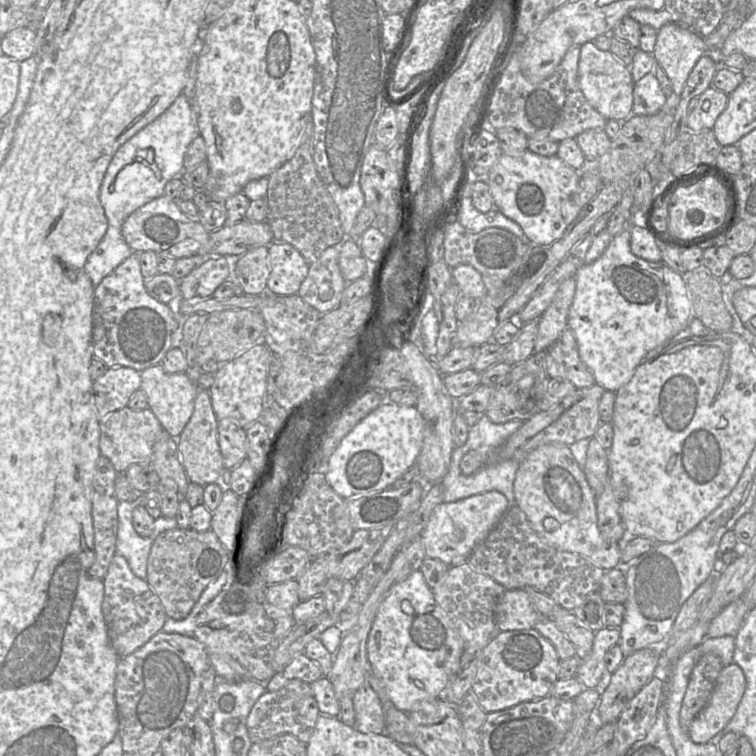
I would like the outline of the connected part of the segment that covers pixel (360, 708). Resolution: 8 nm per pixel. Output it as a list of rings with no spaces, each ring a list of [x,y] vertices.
[[[364,682],[353,694],[355,711],[354,728],[364,734],[385,734],[382,703],[368,682]]]

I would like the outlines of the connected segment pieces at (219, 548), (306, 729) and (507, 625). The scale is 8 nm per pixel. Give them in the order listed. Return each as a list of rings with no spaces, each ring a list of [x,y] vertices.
[[[175,528],[164,531],[156,537],[148,557],[146,581],[160,598],[167,617],[183,620],[189,615],[206,587],[217,580],[225,570],[228,553],[212,530],[197,532],[192,529]]]
[[[294,679],[281,689],[262,694],[247,717],[247,729],[252,743],[271,739],[281,734],[291,734],[307,744],[320,715],[310,684]]]
[[[524,589],[505,590],[496,607],[500,632],[534,628],[539,613]]]

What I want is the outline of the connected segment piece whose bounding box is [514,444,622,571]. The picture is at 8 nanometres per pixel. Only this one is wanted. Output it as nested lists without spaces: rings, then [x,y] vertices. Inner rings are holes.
[[[547,444],[530,452],[519,464],[514,480],[514,494],[516,505],[525,513],[530,526],[549,545],[557,550],[580,554],[605,571],[612,570],[620,564],[622,543],[608,542],[603,538],[598,528],[596,495],[568,446]],[[546,518],[555,519],[559,527],[554,531],[546,530]]]

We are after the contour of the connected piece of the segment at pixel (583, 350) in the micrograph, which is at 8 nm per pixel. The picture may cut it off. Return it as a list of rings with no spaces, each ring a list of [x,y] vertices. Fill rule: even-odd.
[[[629,228],[623,229],[620,233],[612,237],[604,253],[592,264],[583,265],[577,271],[574,278],[576,281],[576,290],[573,302],[568,313],[567,327],[571,329],[574,334],[581,361],[591,371],[595,380],[595,384],[605,389],[605,391],[615,393],[621,387],[626,385],[631,380],[636,368],[645,359],[650,359],[657,353],[665,349],[665,345],[669,341],[671,341],[678,333],[685,330],[688,327],[690,320],[694,317],[692,313],[691,299],[685,283],[685,274],[681,275],[674,272],[662,261],[652,263],[635,256],[630,249]]]

